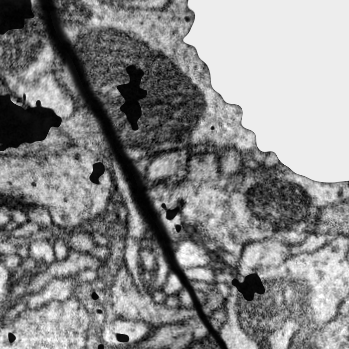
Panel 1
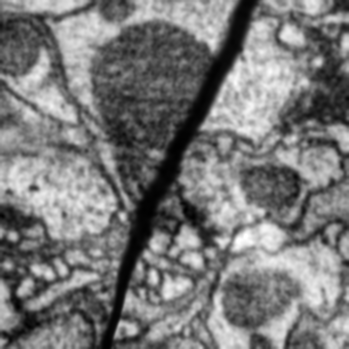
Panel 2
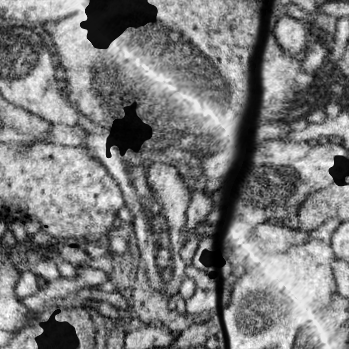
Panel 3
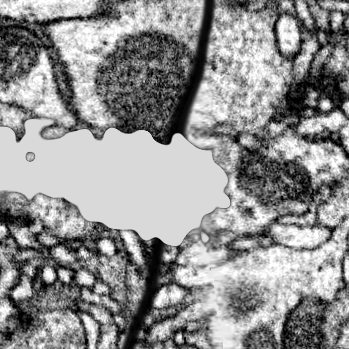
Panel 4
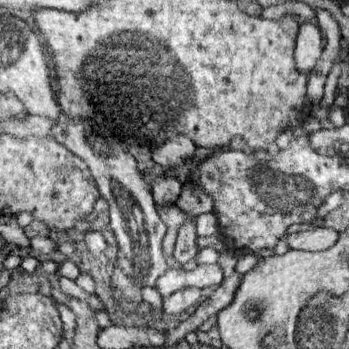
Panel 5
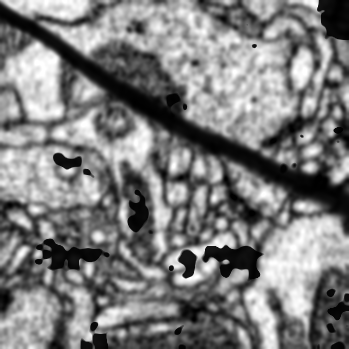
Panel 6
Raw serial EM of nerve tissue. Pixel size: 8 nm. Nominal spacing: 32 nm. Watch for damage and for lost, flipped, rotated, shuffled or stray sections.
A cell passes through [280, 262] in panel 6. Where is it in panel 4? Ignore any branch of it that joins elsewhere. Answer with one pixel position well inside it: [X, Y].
[242, 319]

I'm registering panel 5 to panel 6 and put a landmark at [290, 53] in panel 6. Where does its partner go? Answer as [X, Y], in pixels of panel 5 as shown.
[295, 34]

